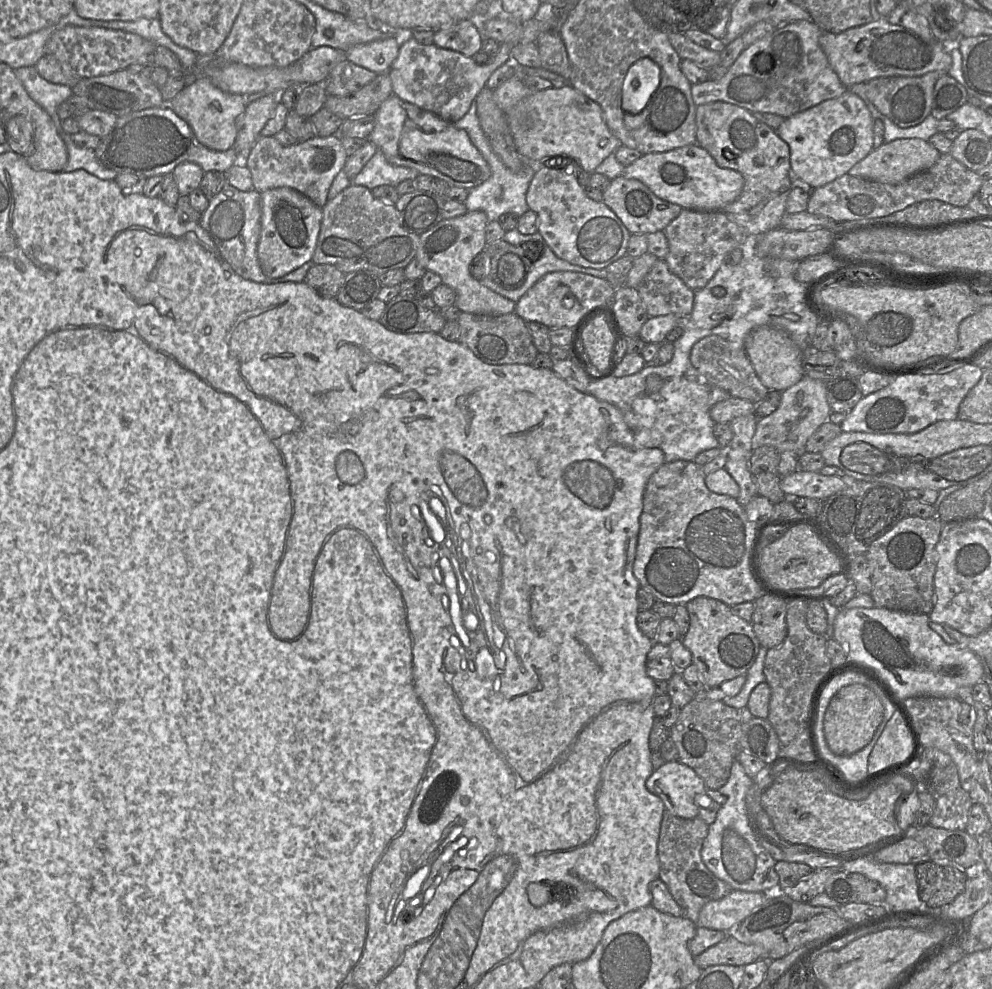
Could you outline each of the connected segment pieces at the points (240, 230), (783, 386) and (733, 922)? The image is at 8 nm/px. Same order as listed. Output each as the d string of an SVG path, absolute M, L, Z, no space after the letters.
M225 180L221 190L209 200L208 207L201 214L200 225L208 233L221 256L242 278L258 283L303 282L307 271L313 265L312 260L278 278L269 278L263 273L257 256L261 214L260 192L255 189L240 191Z
M769 326L753 329L745 339L744 350L762 384L770 391L783 392L804 376L803 352L785 332L779 329Z
M780 885L765 892L733 890L727 896L705 904L696 922L697 927L732 932L752 911L767 898L782 895Z

